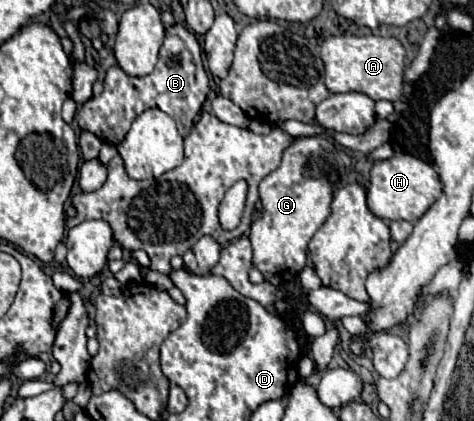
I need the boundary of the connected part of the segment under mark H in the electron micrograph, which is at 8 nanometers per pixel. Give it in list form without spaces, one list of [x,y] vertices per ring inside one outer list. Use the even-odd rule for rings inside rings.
[[[412,154],[392,156],[388,160],[374,162],[370,168],[370,188],[368,188],[368,208],[378,218],[392,220],[418,220],[442,194],[442,182],[436,170],[424,160]]]

